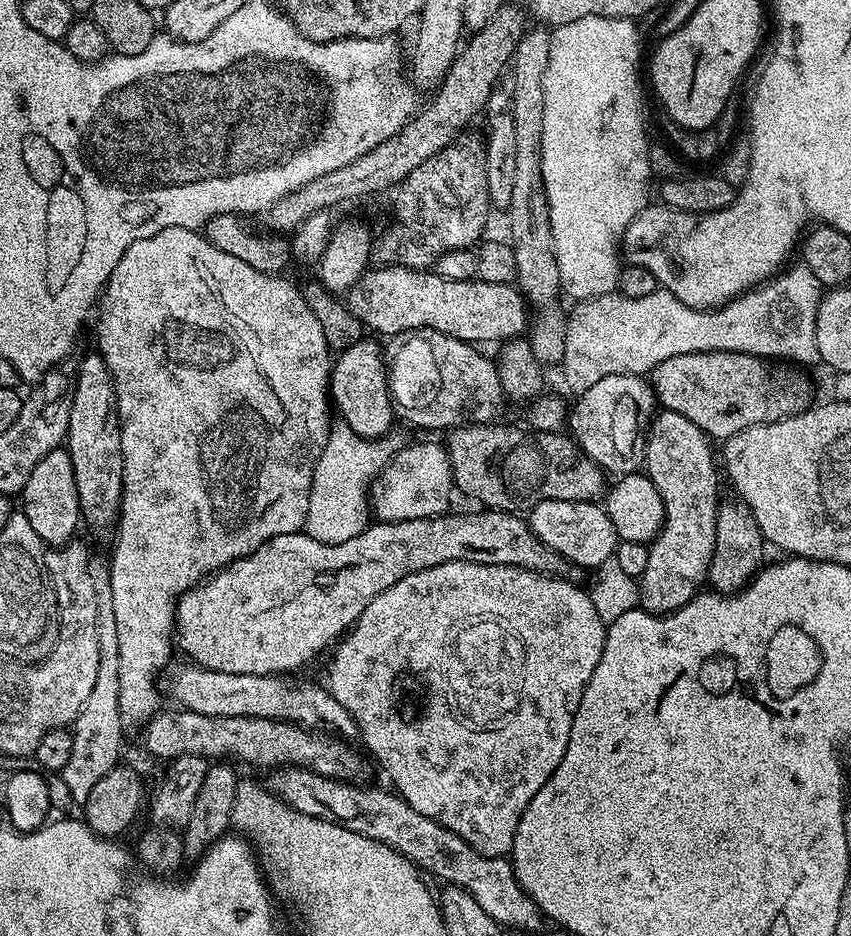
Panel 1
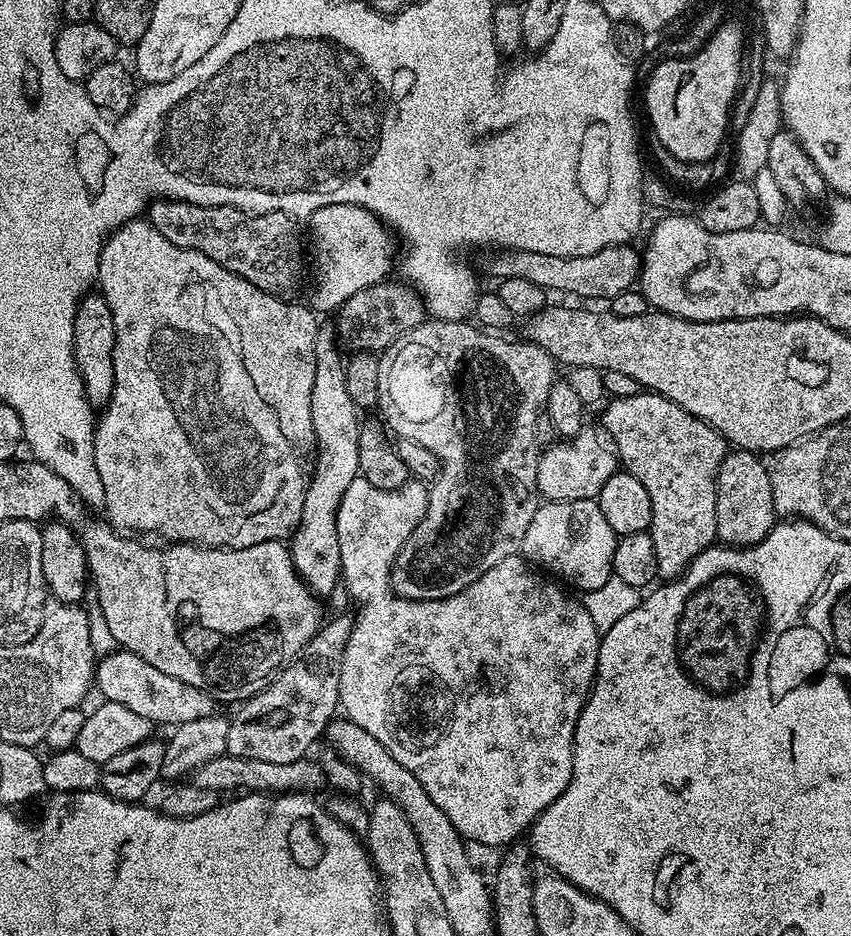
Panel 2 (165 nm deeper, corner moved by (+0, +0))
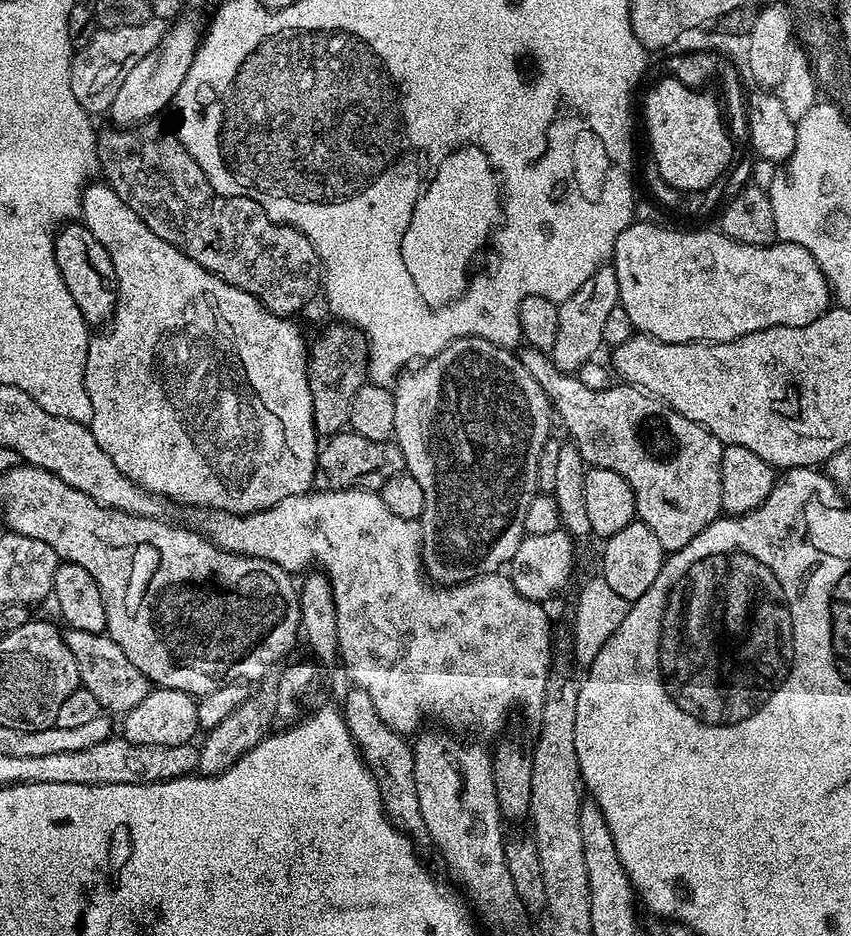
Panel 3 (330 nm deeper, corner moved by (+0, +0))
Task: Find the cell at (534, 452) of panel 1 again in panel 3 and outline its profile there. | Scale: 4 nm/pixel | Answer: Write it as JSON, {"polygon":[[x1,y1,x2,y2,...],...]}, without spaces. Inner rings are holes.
{"polygon":[[345,430,323,441,316,457,315,487,333,492,351,488,379,490,390,478,405,475,405,472,402,450,391,439,370,441,361,434]]}

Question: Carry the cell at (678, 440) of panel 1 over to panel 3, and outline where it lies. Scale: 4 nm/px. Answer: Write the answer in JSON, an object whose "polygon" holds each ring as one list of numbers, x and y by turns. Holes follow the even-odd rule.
{"polygon":[[524,346,519,349,518,355,522,366,534,374,538,386,546,390,555,415,564,419,572,435,569,436,571,443,582,454,585,465,614,470,614,474,622,474,622,478,630,482,630,490,634,490,636,515,643,524,650,526,650,530,654,530,665,553,682,550,686,542,702,534,702,530,706,530,706,526,721,515,722,454,725,445,710,434,710,430,698,426,698,422,690,422,690,418,682,418,682,414,675,412,669,404,663,404,657,396,651,396,640,388,613,386,606,390,589,390,582,386,579,375,559,372,547,352]]}

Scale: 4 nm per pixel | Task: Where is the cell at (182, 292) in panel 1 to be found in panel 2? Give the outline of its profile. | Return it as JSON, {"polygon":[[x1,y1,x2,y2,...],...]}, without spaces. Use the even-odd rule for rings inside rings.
{"polygon":[[144,218,127,220,104,241,98,266,98,291,106,298,106,302,110,306,110,314,114,314,114,330,116,331,114,390,106,407,99,413,96,421,96,437,94,438,94,462,98,462,98,474,102,477,102,490,106,494,102,512,108,523,125,534,149,532,152,536,161,536,161,541,164,542,194,544,206,548,245,548,246,546,254,546,258,542,283,541,285,538,291,537,302,518,302,502,306,502,306,490,310,490,310,478,316,469,316,439,314,438,314,422,310,418,310,390,314,387,314,366,316,365,314,342,318,327,317,313,313,312,311,307,304,305,303,308,302,305,296,304,300,302,279,300,276,296,258,290,258,286,246,282,246,278,242,278,238,274,218,266,218,262,206,258,206,254,202,254,198,250,174,246,174,242,170,242,165,236,158,234,158,230,154,230,154,226]]}

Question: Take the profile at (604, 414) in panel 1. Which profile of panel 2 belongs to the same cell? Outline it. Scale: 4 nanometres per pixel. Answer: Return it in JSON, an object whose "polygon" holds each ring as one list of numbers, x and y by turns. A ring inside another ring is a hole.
{"polygon":[[582,430,577,436,561,439,539,453,536,491,545,501,596,500,602,486,606,486,612,473,617,471,618,460,613,449,588,431]]}

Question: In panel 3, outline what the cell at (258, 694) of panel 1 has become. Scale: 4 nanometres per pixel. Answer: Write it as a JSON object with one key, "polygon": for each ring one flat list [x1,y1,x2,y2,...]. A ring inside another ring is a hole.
{"polygon":[[68,628,63,637,66,646,70,646,70,654,74,654,74,662,78,662,81,685,90,690,94,698,98,698,101,709,123,714,134,710,134,706,138,706,138,702,146,698,150,690,148,680,142,670,138,670,138,666,134,666,134,662,130,662,130,658,122,654,122,646,118,646,118,642,114,642,106,634,90,634,73,628]]}

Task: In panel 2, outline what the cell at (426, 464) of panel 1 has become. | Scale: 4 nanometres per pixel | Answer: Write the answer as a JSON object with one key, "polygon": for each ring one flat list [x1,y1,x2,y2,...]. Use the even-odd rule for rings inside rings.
{"polygon":[[358,478,354,482,350,482,350,486,346,489,346,494,342,494,342,502,340,509,336,515,336,525,338,526,338,546,340,547,340,574,342,577,343,587,348,587,348,592,354,599,360,603,360,617,355,617,352,625,352,633,350,634,350,642,346,642,346,658,342,658,342,678,340,679,340,708,343,715,347,719,353,720,358,726,362,726,362,730,366,730,366,734,374,734,374,738,378,738,378,742,382,742,382,746,386,746,386,750,390,750,390,754,394,754,394,758,398,758,398,762,402,762,402,766,406,766,406,770,410,770,410,774,414,774,414,778,418,778,418,782,422,782,422,786,426,790,426,794,430,794,430,798,434,802,434,806,438,806,438,810,442,810,446,814,446,818,450,818,453,826,460,831,461,837,465,841,477,840,480,844,485,844,488,848,503,849,505,846,519,841,520,836,531,829,532,824,538,817,551,806,556,799,562,794,562,790,566,790,566,786,572,777,572,743,574,742,574,730,578,726,578,718,582,714,582,706,588,701,588,691,592,688,592,681,596,678,596,667,598,666,598,650,600,649,601,632,596,629,594,622,590,618,590,614,586,614,583,603,579,599,576,600,572,596,567,596,563,592,565,589,559,583,553,582,547,575,541,574,529,561,525,560,523,555,517,554,510,558,502,558,502,562,498,562,498,566,494,566,490,570,486,570,486,574,482,574,482,578,478,578,478,582,474,582,470,586,466,586,466,590,459,592,457,596,452,597,450,602,433,602,431,600,404,600,395,595,392,590,392,567,396,561,398,550,402,550,402,546,406,542,406,538,410,538,410,534,414,534,414,530,418,526,418,522,422,522,422,518,428,509,428,488,421,481,410,478,402,485,401,488,394,490,380,490,374,486,370,486,370,482,366,482,363,478],[408,666,414,666,414,670,418,670,414,676,404,676,404,670,408,670],[436,670,452,670,452,684,448,684,448,690,436,690,436,692,444,692,444,700,434,700,434,694,428,694,428,680,436,680]]}

